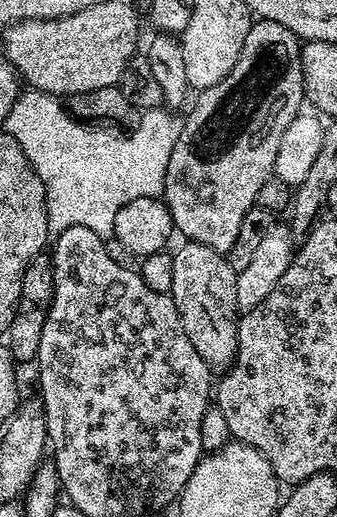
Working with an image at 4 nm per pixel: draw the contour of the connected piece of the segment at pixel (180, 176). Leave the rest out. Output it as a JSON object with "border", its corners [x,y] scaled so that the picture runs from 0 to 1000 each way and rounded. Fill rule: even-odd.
{"border":[[[766,37],[745,43],[736,56],[736,72],[724,72],[724,95],[712,95],[712,110],[700,126],[653,155],[641,164],[614,168],[585,178],[588,193],[576,199],[576,209],[555,219],[552,230],[537,232],[540,248],[528,259],[522,280],[510,288],[510,304],[499,304],[499,327],[493,329],[493,368],[487,371],[487,391],[504,406],[504,418],[516,429],[525,453],[543,464],[617,474],[617,482],[641,482],[662,489],[677,489],[688,482],[688,466],[700,466],[700,451],[712,451],[712,427],[724,427],[724,412],[748,404],[766,391],[766,375],[789,362],[789,352],[813,338],[819,319],[819,296],[831,296],[831,273],[843,265],[843,250],[866,242],[866,234],[884,224],[887,215],[899,213],[902,193],[908,191],[908,172],[902,141],[893,133],[893,106],[899,85],[884,70],[866,64],[866,56],[843,56],[831,41],[795,41]]]}

